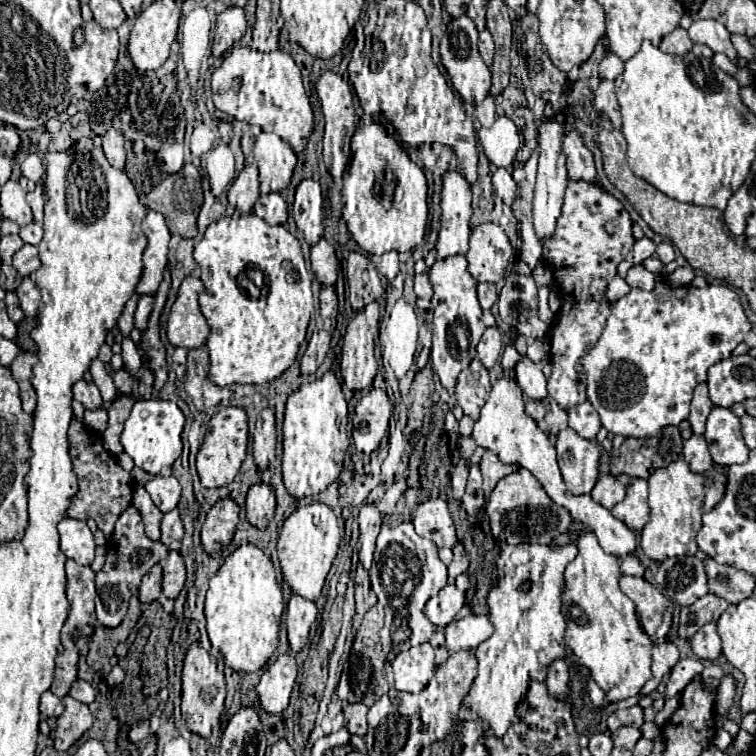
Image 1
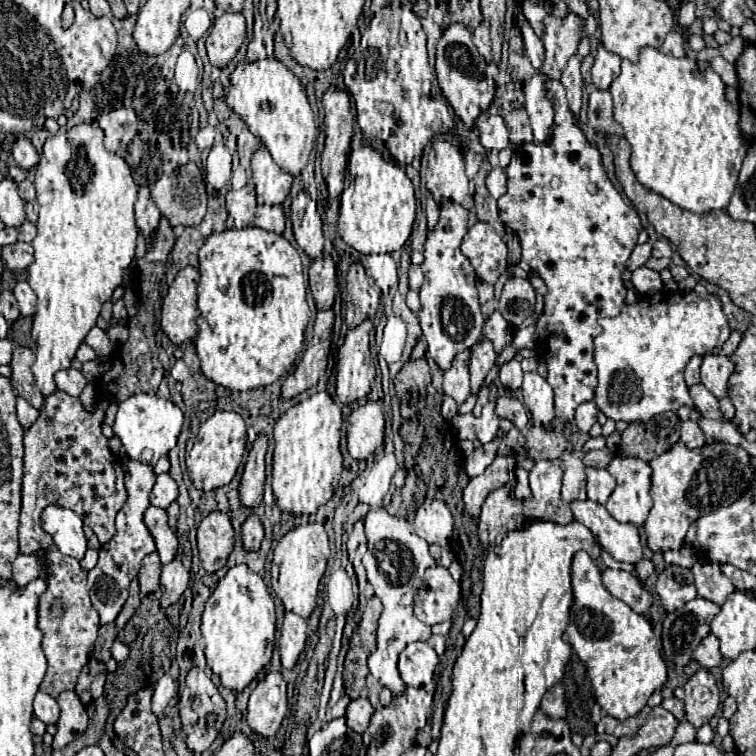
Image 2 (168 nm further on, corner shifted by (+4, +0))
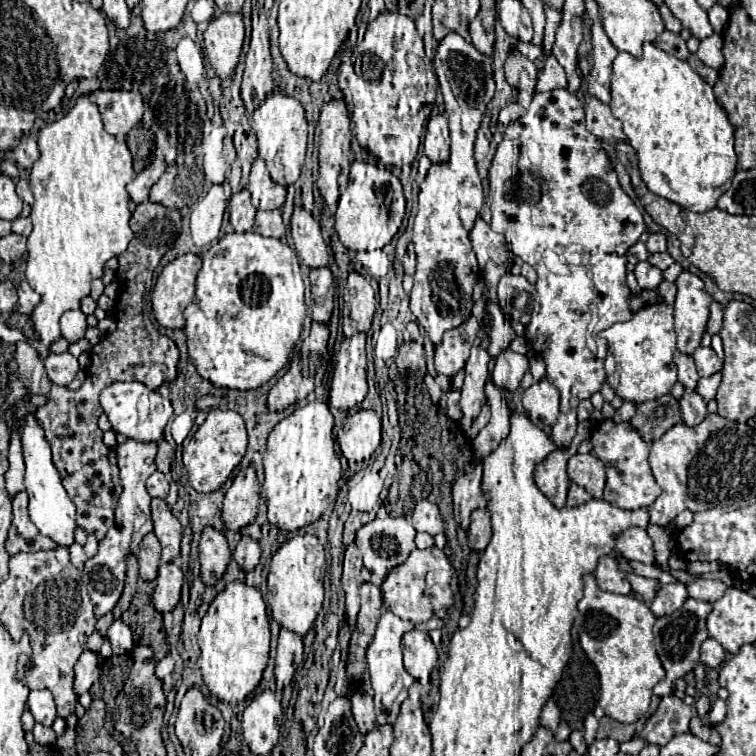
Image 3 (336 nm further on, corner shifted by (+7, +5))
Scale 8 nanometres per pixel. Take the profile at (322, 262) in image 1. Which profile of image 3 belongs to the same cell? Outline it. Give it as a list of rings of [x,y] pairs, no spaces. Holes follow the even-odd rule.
[[[316,268],[310,272],[312,282],[312,320],[328,324],[334,308],[334,280],[328,268]]]

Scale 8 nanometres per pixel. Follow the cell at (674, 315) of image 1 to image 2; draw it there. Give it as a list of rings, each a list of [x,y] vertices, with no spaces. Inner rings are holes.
[[[659,291],[659,293],[655,293],[651,299],[647,299],[647,301],[639,301],[639,303],[633,303],[633,305],[623,303],[621,313],[619,313],[617,317],[603,317],[603,319],[599,319],[599,325],[603,327],[603,333],[595,339],[595,355],[593,355],[593,357],[595,357],[595,365],[597,365],[597,369],[599,369],[599,383],[597,383],[597,387],[595,387],[595,405],[597,405],[597,409],[599,409],[601,413],[605,413],[607,419],[625,421],[625,423],[649,423],[655,415],[667,413],[667,411],[677,411],[677,409],[683,407],[683,405],[695,409],[693,403],[691,403],[689,389],[685,387],[685,381],[683,381],[685,365],[689,363],[691,355],[699,355],[699,351],[711,353],[711,349],[723,347],[723,343],[725,343],[725,341],[729,339],[729,335],[731,335],[731,327],[729,327],[727,315],[723,313],[721,299],[715,297],[713,293],[709,293],[709,295],[703,299],[703,297],[701,297],[699,293],[695,293],[695,291],[683,291],[683,293],[681,293],[681,291]]]

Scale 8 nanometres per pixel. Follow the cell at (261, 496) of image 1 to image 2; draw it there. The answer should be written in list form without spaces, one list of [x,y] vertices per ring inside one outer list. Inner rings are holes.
[[[251,513],[247,519],[245,519],[245,523],[243,523],[243,527],[241,527],[241,539],[243,539],[243,547],[247,549],[247,551],[251,551],[251,549],[259,549],[259,545],[261,545],[261,541],[263,541],[263,523],[261,523],[261,519],[259,519],[259,515],[255,515],[255,513]]]

